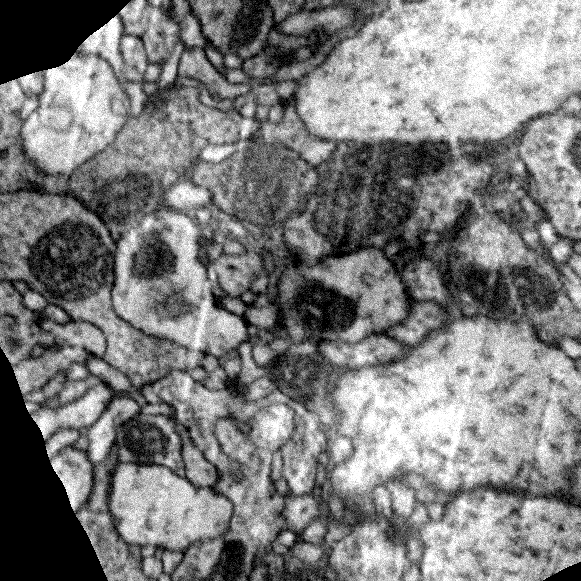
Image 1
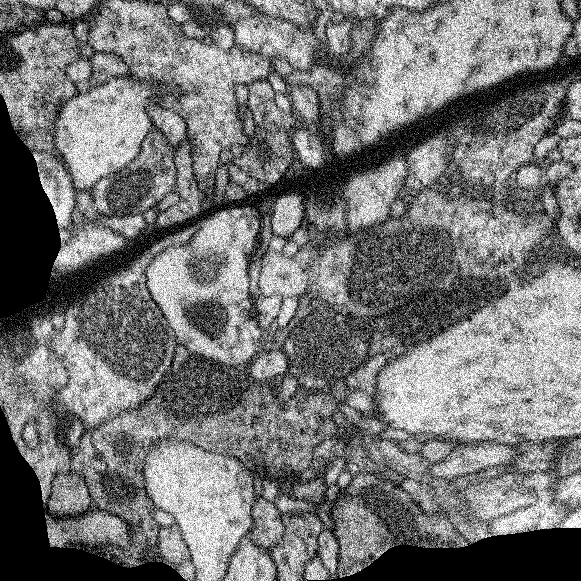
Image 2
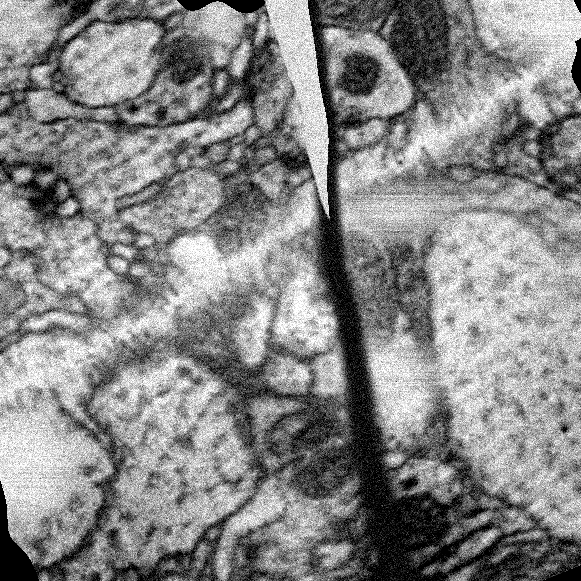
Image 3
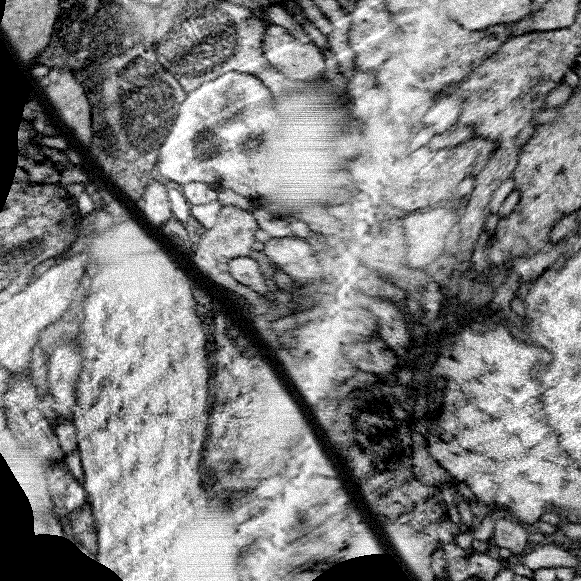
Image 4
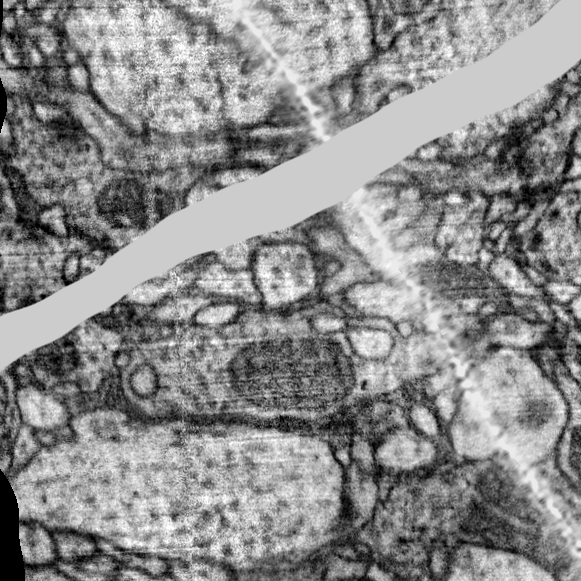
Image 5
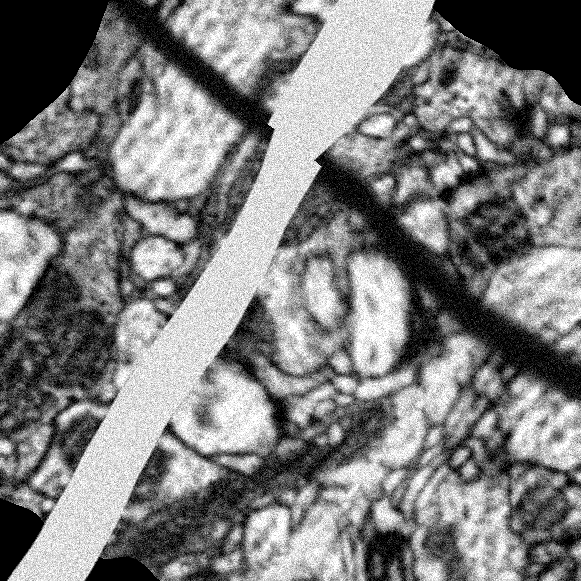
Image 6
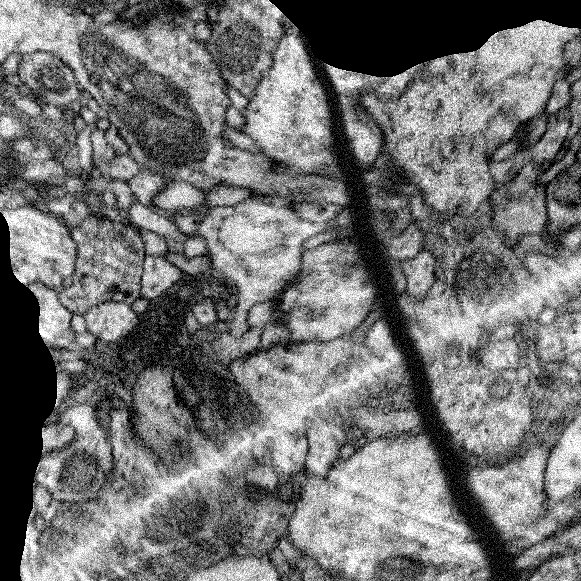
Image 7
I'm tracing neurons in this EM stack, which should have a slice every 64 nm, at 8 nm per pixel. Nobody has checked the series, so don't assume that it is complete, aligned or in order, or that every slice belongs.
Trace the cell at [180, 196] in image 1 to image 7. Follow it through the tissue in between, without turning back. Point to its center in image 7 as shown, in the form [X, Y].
[291, 455]

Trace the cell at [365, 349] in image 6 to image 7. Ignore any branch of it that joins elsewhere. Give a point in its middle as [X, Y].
[331, 301]

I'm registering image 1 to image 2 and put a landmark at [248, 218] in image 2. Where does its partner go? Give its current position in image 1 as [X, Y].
[232, 334]

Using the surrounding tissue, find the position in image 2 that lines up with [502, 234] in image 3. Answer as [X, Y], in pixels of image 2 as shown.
[407, 417]

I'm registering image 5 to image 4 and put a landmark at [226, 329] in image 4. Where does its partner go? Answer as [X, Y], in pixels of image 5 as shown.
[264, 401]

